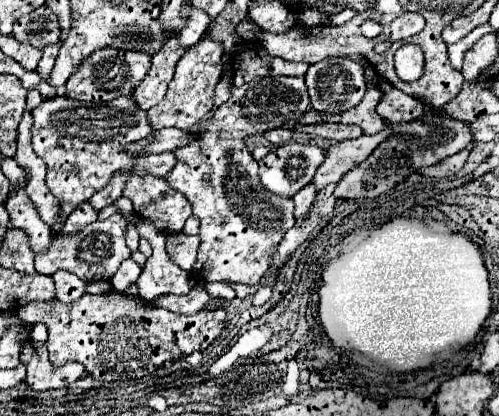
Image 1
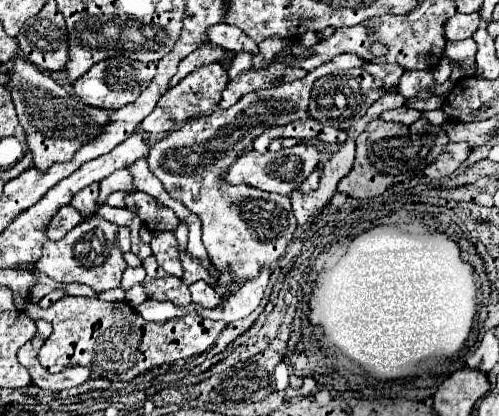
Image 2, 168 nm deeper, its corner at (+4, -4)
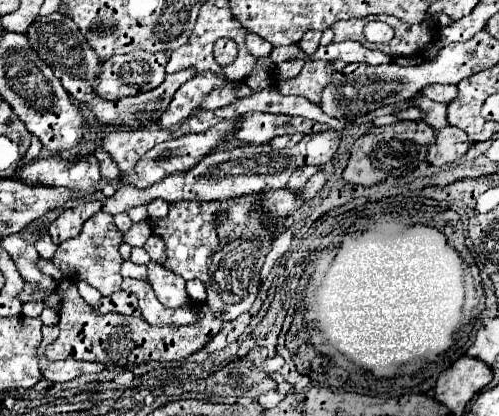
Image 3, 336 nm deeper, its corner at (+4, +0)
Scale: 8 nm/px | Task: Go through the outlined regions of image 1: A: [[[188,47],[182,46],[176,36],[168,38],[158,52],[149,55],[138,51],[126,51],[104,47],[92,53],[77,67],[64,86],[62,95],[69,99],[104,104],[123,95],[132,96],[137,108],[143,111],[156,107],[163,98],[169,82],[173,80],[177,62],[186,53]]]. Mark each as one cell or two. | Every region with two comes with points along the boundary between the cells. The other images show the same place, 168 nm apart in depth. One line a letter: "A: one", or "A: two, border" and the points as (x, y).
A: two, border (152, 55), (149, 70), (132, 91), (132, 95)

